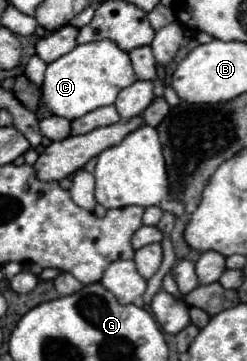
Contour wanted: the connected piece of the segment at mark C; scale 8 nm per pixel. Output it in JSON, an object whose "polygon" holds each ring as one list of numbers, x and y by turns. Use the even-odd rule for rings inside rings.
{"polygon":[[111,40,79,44,69,54,47,64,45,82,41,86,43,104,51,114,67,120,75,120,95,108,113,104,119,90,127,88,133,82,135,82,135,74,129,54,123,52,117,44,113,44]]}

